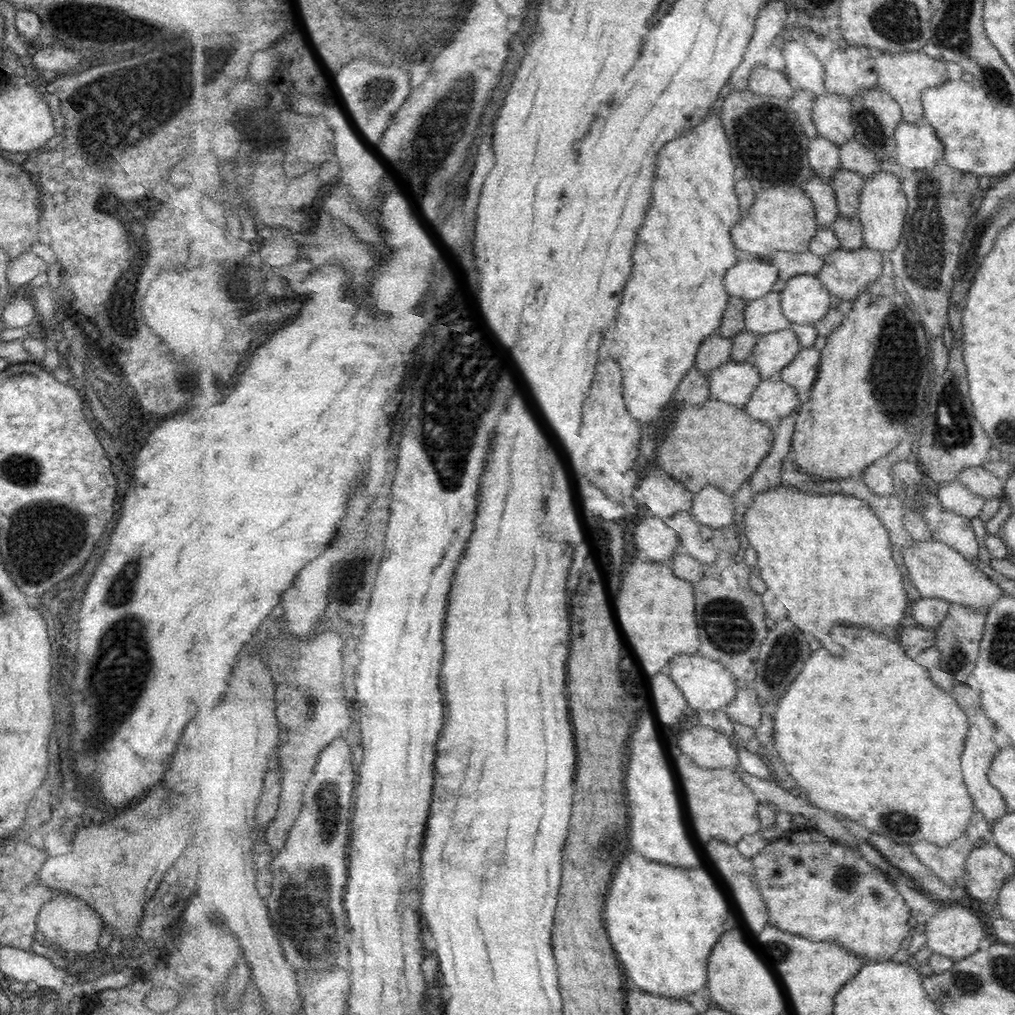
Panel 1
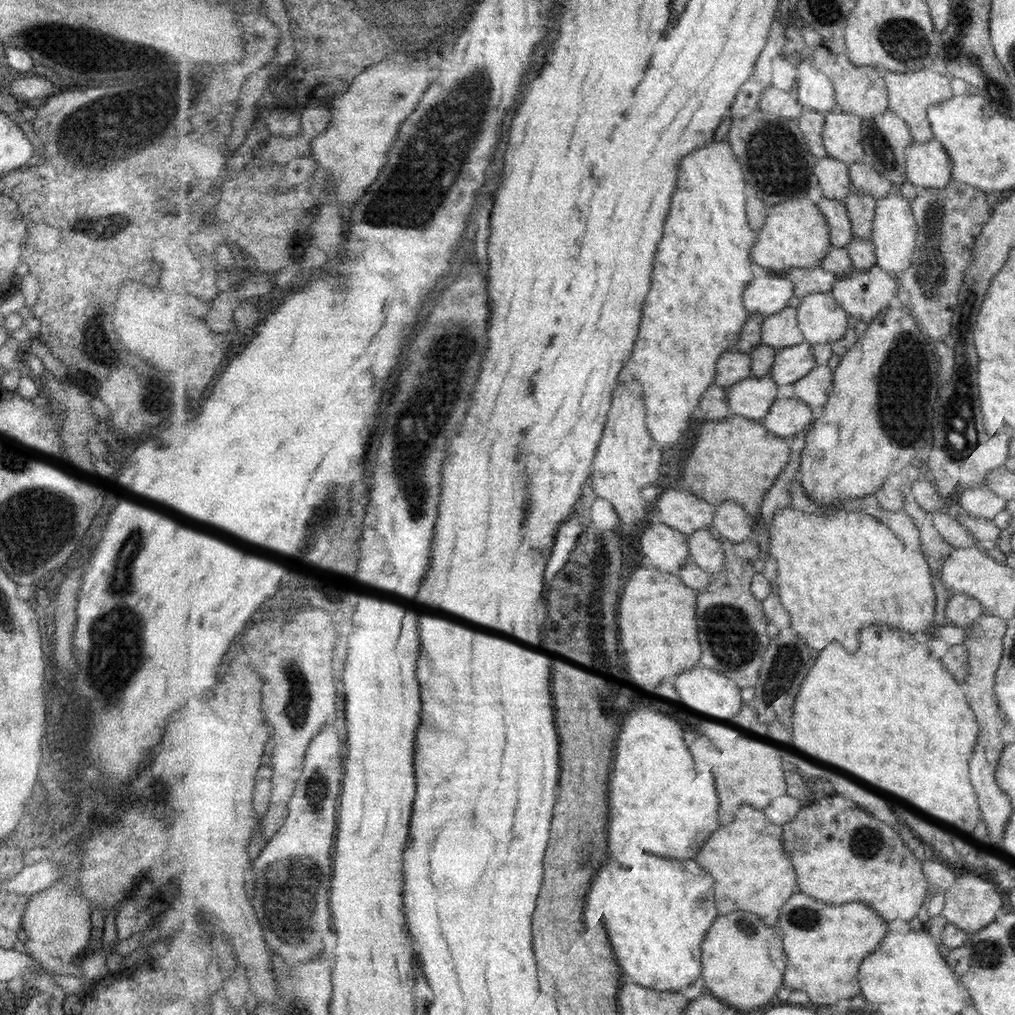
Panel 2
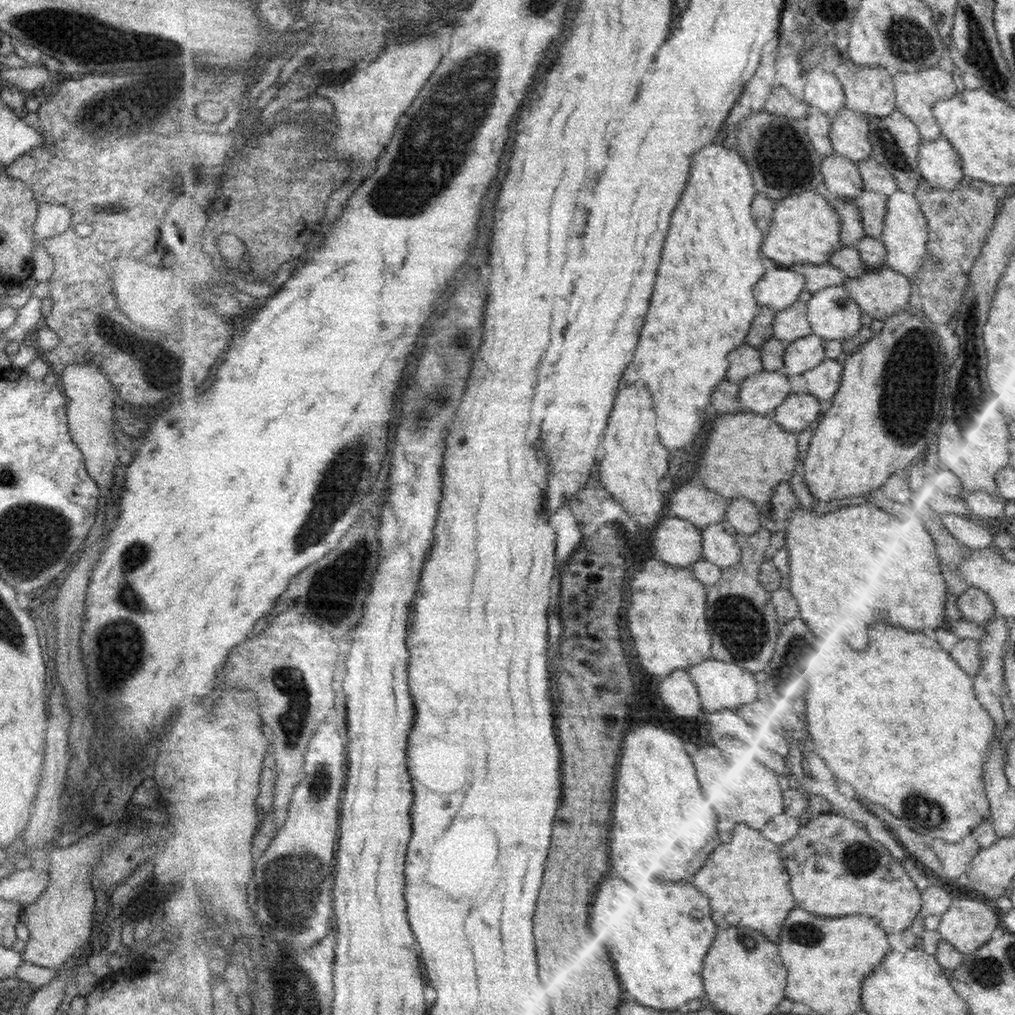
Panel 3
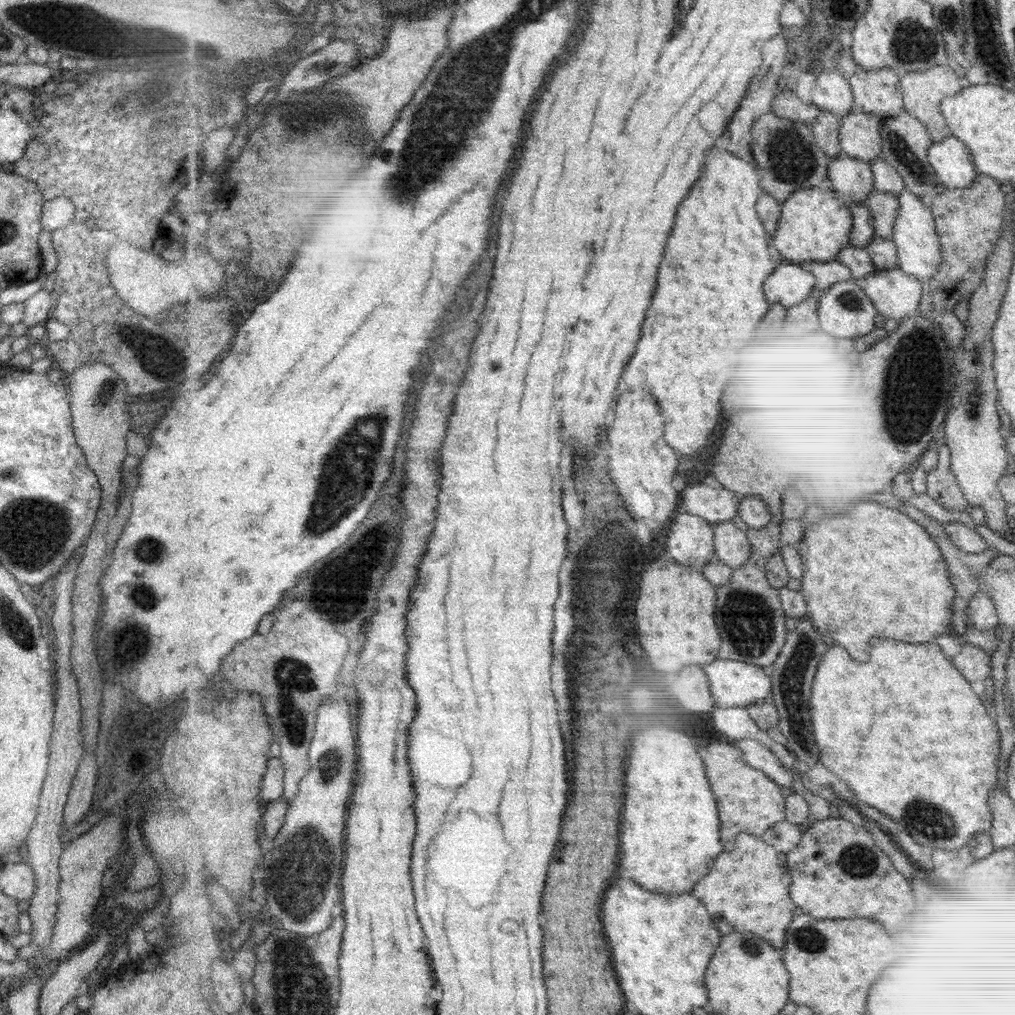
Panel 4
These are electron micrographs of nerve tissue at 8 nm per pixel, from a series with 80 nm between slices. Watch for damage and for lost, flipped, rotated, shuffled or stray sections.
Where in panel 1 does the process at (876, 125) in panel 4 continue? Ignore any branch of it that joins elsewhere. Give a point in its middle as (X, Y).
(833, 117)

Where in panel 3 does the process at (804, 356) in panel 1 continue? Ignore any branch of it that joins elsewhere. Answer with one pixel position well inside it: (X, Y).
(824, 383)

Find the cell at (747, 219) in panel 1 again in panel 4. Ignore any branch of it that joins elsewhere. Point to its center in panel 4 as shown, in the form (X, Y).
(814, 226)

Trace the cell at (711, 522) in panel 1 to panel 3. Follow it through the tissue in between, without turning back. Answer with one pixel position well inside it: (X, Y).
(742, 513)

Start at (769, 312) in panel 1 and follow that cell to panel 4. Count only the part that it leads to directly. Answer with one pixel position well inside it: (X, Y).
(805, 318)

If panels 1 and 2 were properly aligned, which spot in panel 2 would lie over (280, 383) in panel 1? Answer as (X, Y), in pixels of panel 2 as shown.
(248, 408)

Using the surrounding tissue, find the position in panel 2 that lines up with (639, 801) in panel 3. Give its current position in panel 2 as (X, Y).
(642, 793)

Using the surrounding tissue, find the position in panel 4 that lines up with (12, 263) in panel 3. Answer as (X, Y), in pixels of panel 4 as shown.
(16, 258)

